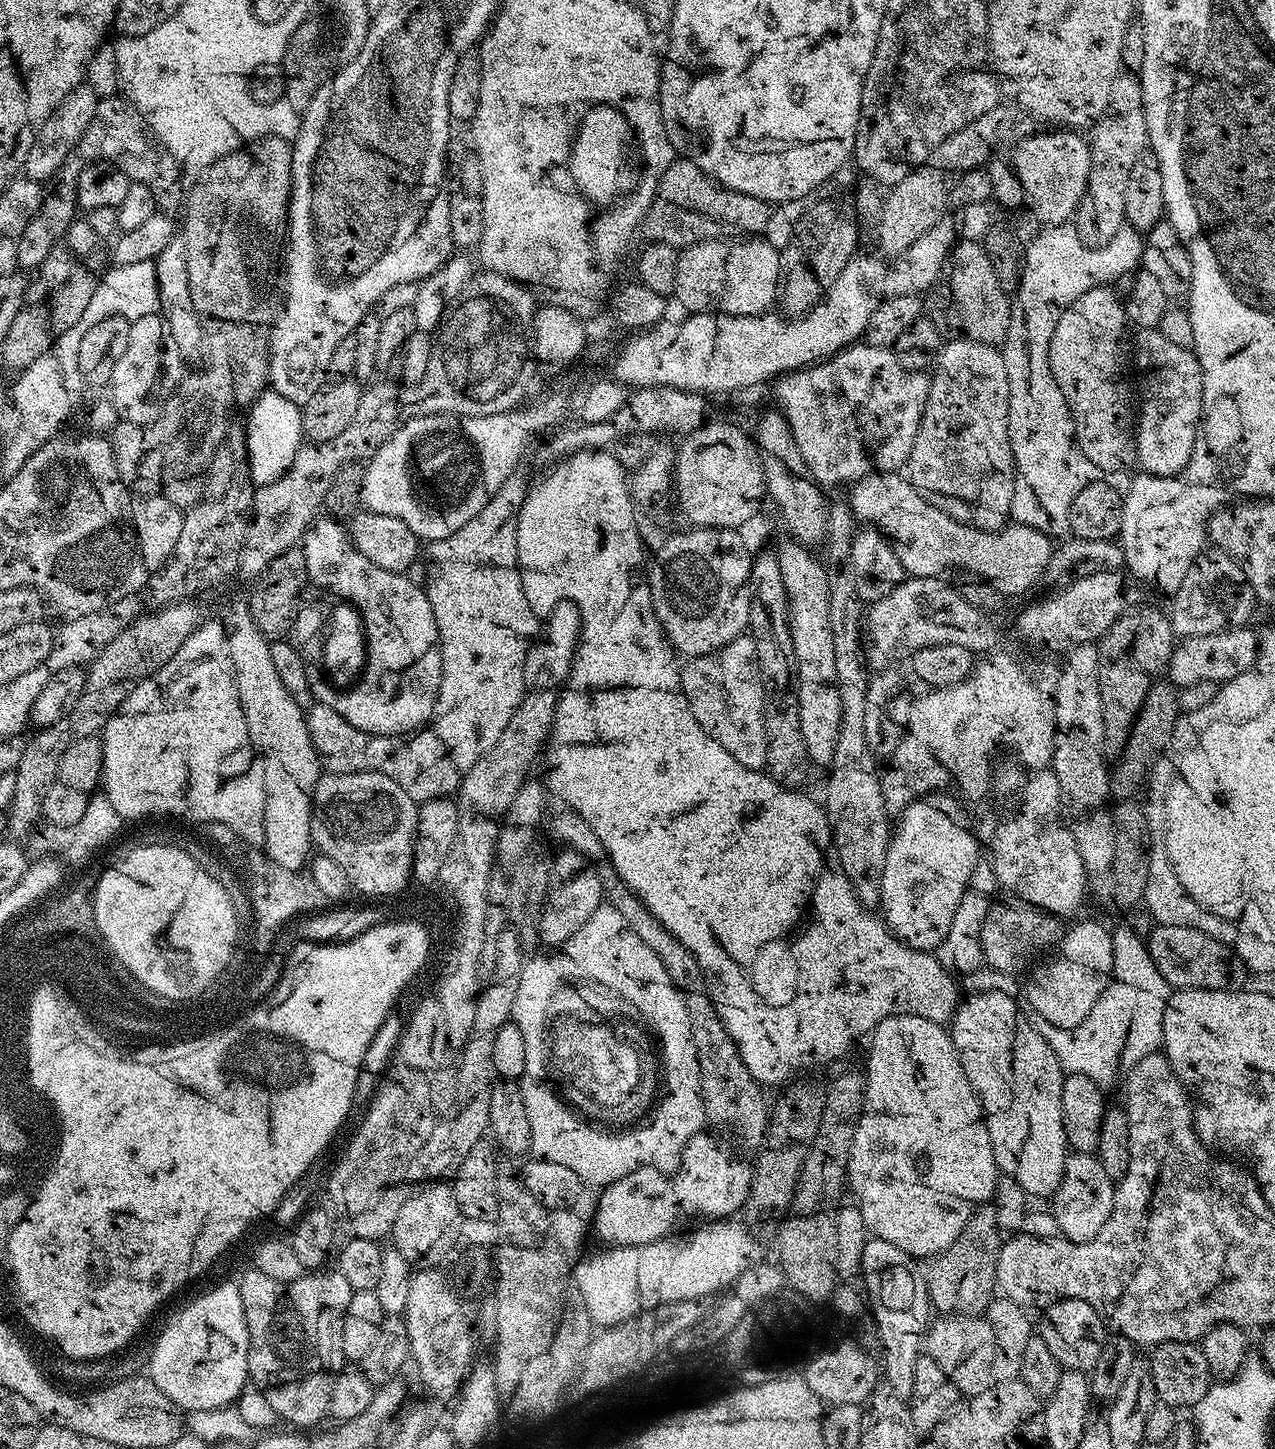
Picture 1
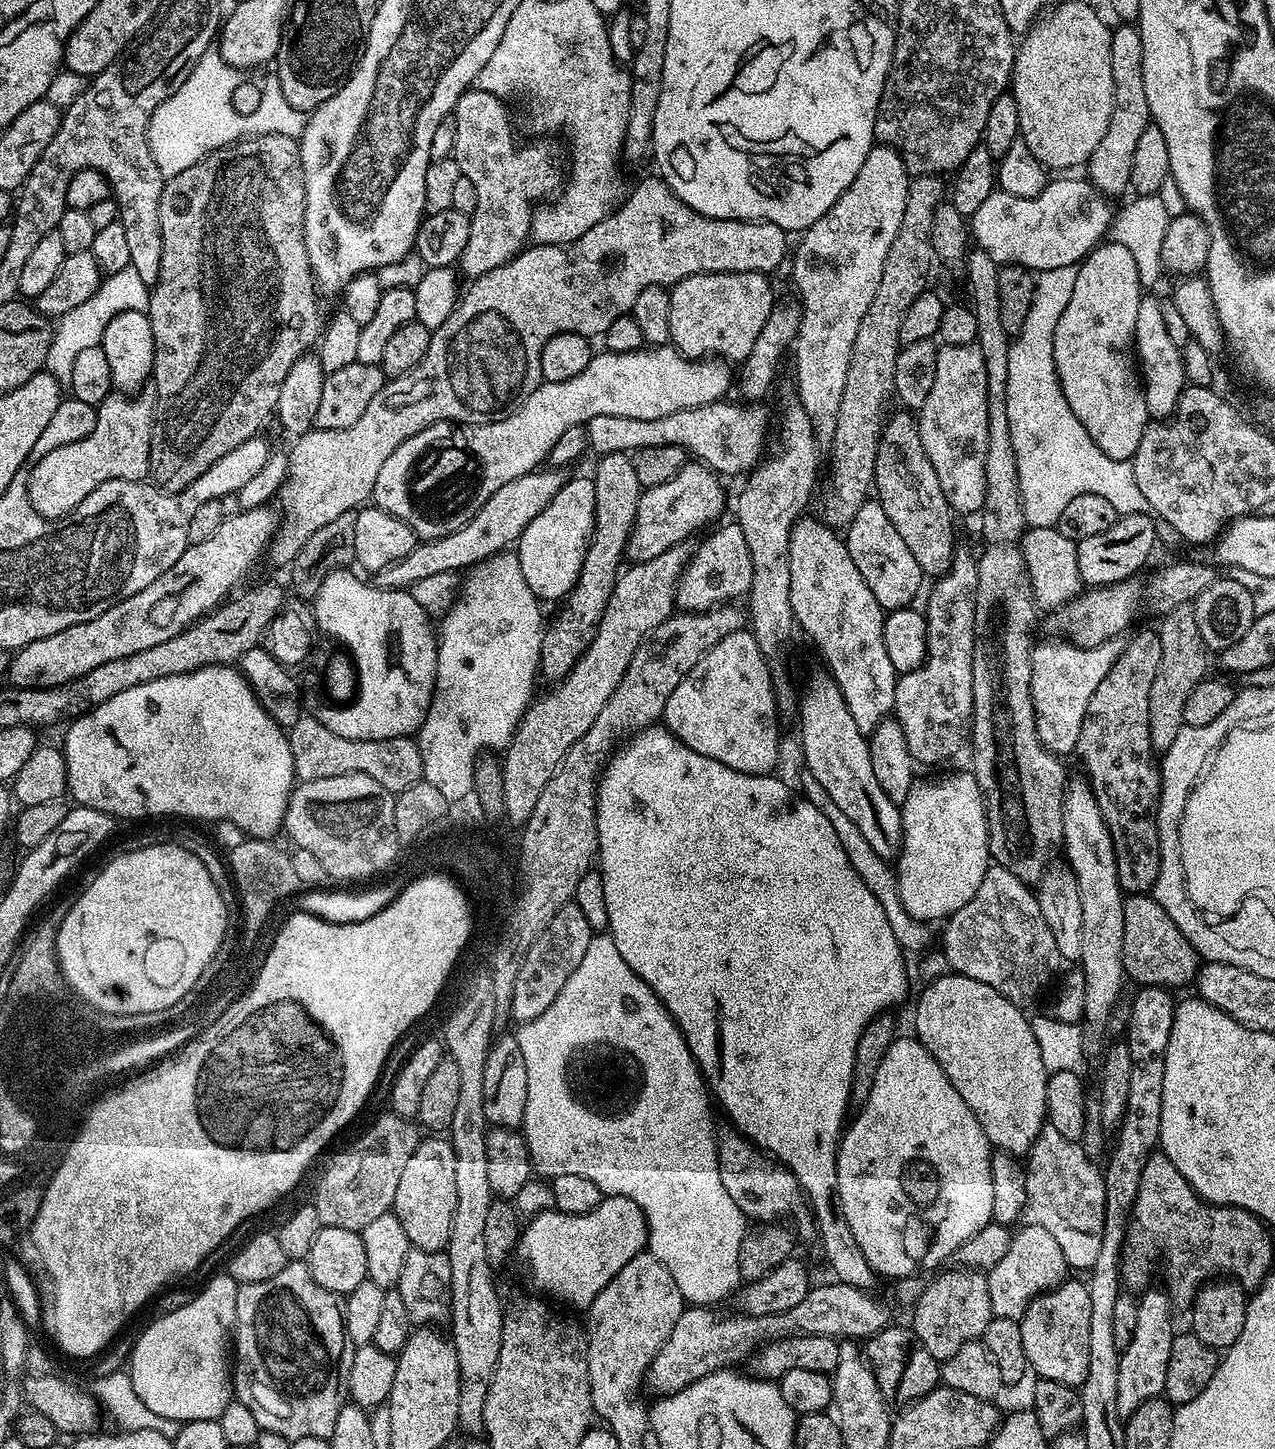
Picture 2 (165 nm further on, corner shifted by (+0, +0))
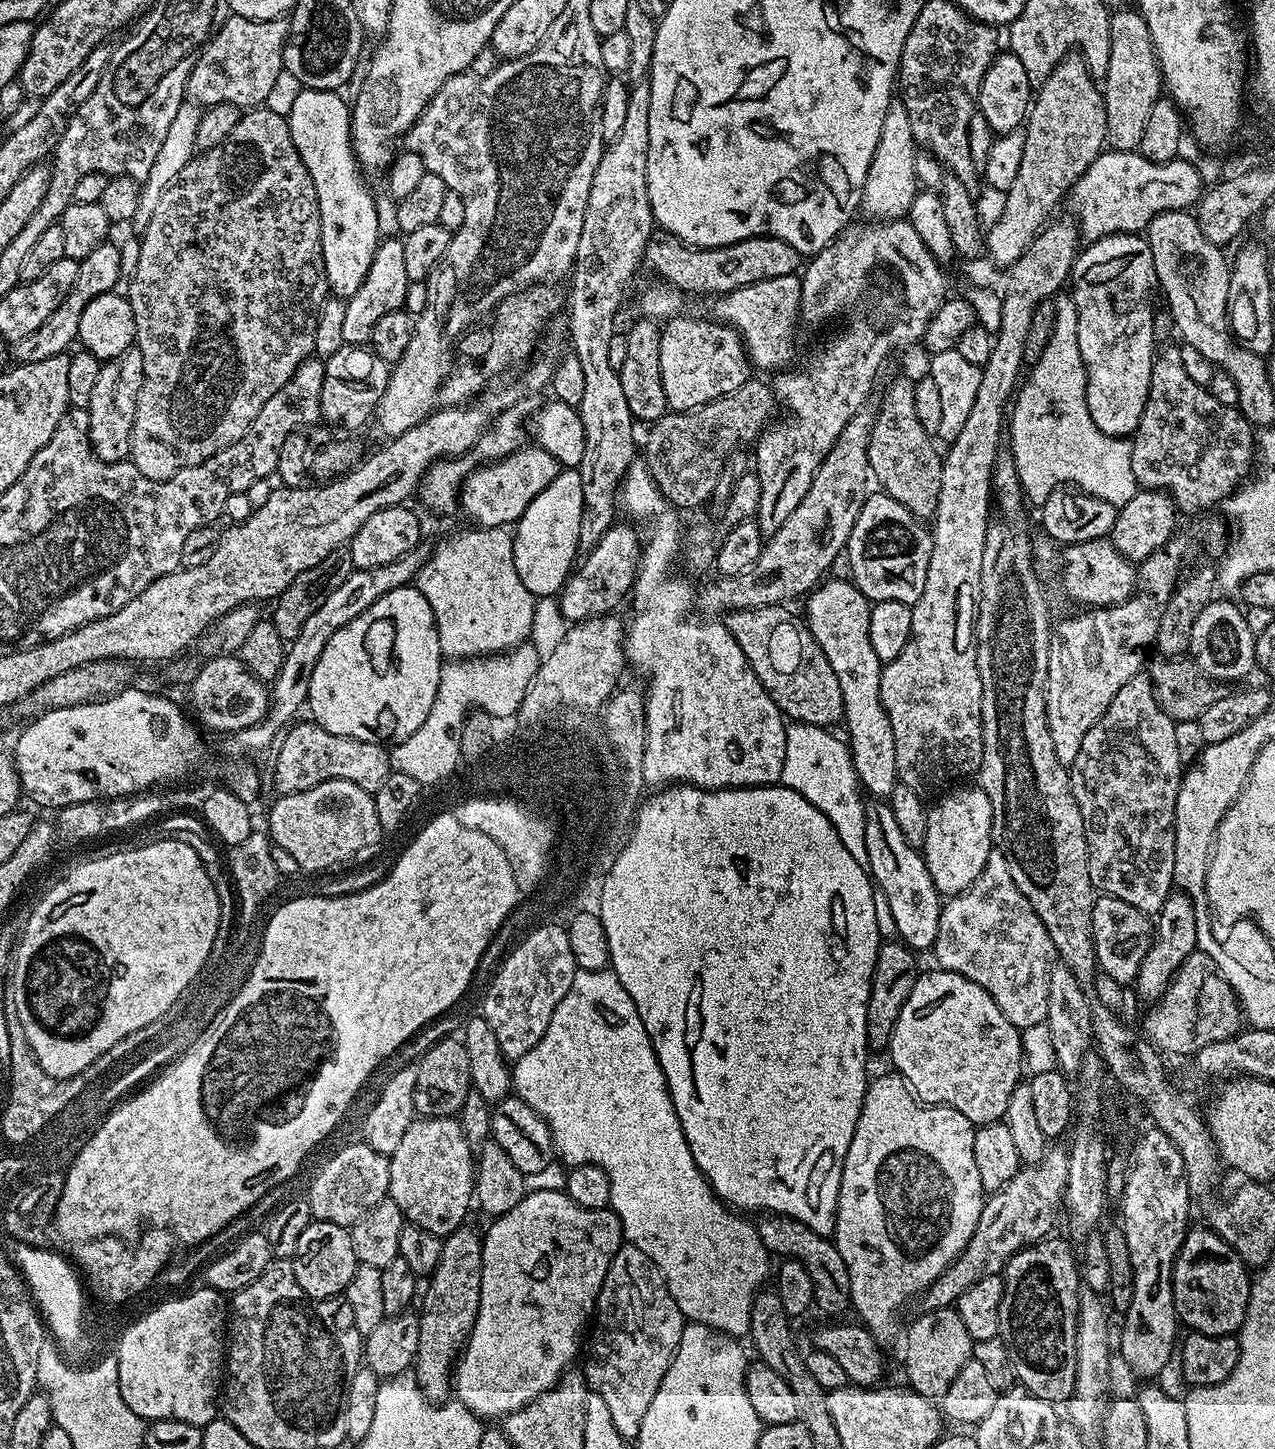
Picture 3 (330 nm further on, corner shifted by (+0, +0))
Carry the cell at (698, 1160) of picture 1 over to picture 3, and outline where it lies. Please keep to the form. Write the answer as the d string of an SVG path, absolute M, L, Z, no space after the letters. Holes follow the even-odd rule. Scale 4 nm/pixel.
M540 1188L537 1192L536 1189L529 1191L528 1195L522 1198L522 1202L518 1202L518 1206L514 1206L514 1210L506 1210L506 1214L495 1217L489 1224L492 1225L486 1230L483 1229L482 1232L482 1290L480 1291L478 1318L468 1336L468 1343L464 1345L462 1355L454 1365L452 1386L455 1399L466 1405L475 1416L503 1418L522 1410L530 1402L534 1402L534 1398L548 1392L560 1381L560 1377L573 1367L572 1359L576 1355L578 1355L577 1357L581 1355L582 1341L585 1339L586 1329L589 1327L596 1311L596 1299L602 1290L606 1270L610 1270L610 1262L614 1262L614 1254L618 1254L620 1245L625 1243L625 1239L622 1222L611 1207L586 1210L582 1206L578 1206L578 1202L569 1198L567 1192L563 1190L551 1192L548 1188Z

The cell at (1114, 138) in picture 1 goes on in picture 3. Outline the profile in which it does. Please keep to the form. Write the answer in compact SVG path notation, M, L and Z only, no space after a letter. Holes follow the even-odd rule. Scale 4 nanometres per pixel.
M1116 10L1110 15L1110 66L1106 66L1106 74L1102 78L1102 91L1106 110L1107 147L1117 152L1134 152L1140 147L1154 102L1162 98L1162 77L1154 42L1150 38L1150 26L1146 26L1139 10L1124 11Z

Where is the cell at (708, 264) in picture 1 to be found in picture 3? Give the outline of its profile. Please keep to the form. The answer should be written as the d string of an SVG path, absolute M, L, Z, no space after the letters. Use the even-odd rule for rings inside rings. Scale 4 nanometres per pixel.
M688 315L673 316L660 330L662 390L673 412L690 411L730 395L750 378L750 361L736 329L718 320Z

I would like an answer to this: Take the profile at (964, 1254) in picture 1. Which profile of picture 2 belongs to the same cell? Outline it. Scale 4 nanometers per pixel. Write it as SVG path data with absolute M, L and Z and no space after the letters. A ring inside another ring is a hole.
M975 1270L955 1271L941 1271L936 1274L941 1276L925 1283L914 1302L916 1313L910 1321L910 1327L922 1346L926 1346L926 1350L941 1362L954 1358L954 1354L958 1354L958 1350L971 1340L980 1340L993 1318L987 1275Z

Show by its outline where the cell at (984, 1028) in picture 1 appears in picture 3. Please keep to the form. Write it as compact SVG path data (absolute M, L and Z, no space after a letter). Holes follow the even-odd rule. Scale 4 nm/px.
M943 970L935 971L928 972L925 976L924 973L917 975L914 990L910 990L910 998L906 998L906 1006L902 1006L902 1014L898 1014L898 1022L894 1022L894 1030L890 1034L886 1055L892 1059L892 1064L896 1067L893 1069L907 1082L917 1100L933 1106L958 1110L958 1114L966 1114L966 1118L970 1118L970 1122L974 1126L1003 1121L1006 1106L1010 1106L1010 1094L1014 1094L1017 1084L1022 1080L1020 1072L1022 1073L1024 1068L1024 1051L1020 1041L1021 1029L1014 1027L1010 1018L1006 1018L1006 1014L1002 1014L1002 1010L998 1010L998 1002L994 1002L994 998L990 998L990 994L986 994L986 990L982 990L982 986L978 986L978 982L970 982L970 978L962 978L962 974Z

